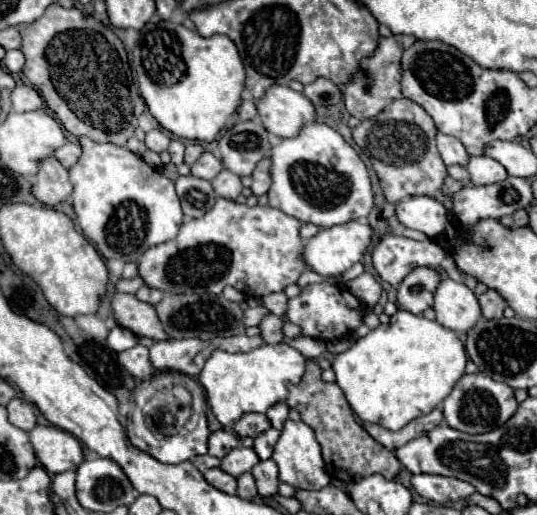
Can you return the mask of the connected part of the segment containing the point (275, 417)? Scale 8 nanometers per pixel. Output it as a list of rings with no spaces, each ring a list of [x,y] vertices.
[[[280,401],[280,403],[276,403],[276,405],[272,405],[268,411],[266,411],[266,417],[270,419],[270,423],[272,423],[272,427],[276,427],[276,429],[282,429],[284,427],[284,421],[288,419],[288,405],[284,403],[284,401]]]

